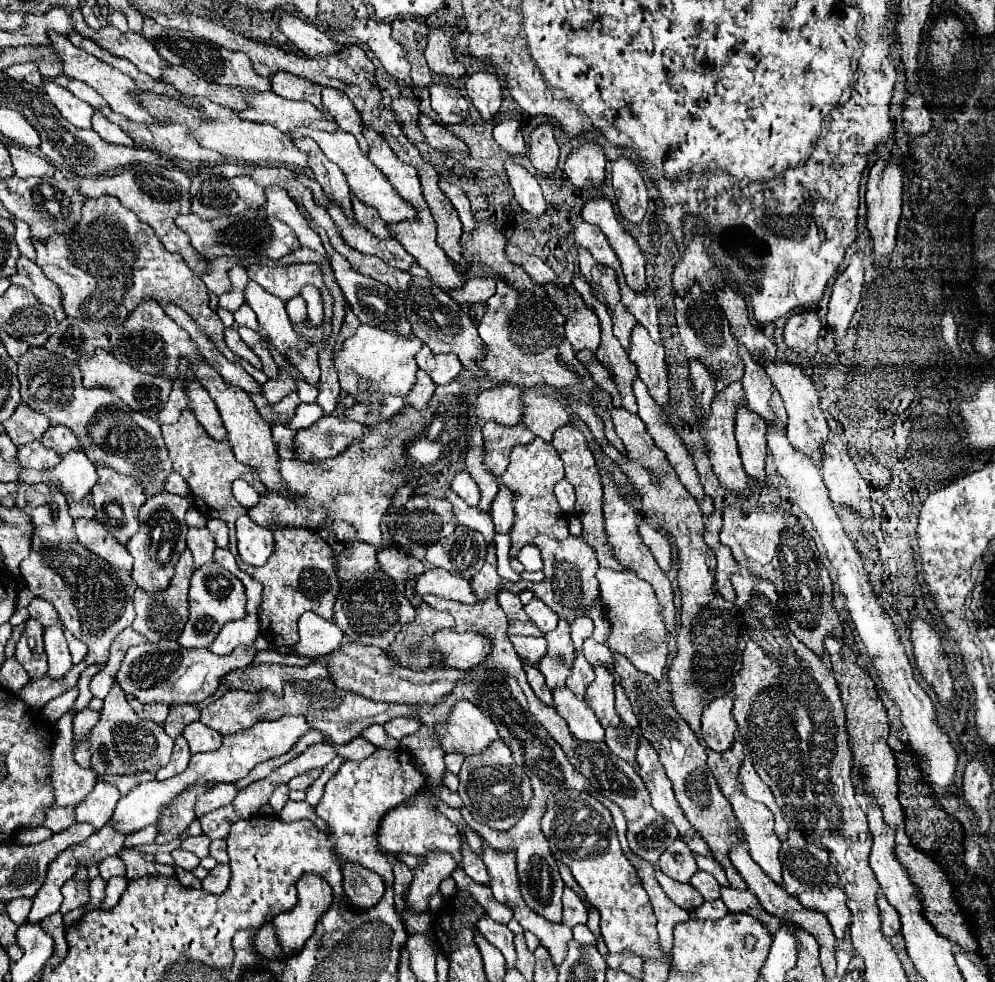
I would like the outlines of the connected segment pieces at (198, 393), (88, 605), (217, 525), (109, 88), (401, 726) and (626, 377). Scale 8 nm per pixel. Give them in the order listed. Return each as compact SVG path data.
M191 382L189 384L189 390L187 390L187 398L191 400L191 410L193 414L197 416L199 424L217 440L227 440L227 434L225 434L225 426L221 422L221 414L217 412L217 406L215 402L211 400L209 392L205 388L201 388L197 382Z
M19 484L17 496L15 496L15 506L21 508L23 512L27 512L33 518L33 526L35 526L31 554L27 560L21 562L21 574L27 584L27 590L31 590L35 596L51 602L55 606L55 610L59 612L59 620L63 622L63 626L67 630L71 630L73 636L77 636L79 640L83 640L89 646L87 666L105 664L109 658L109 646L111 646L113 638L123 628L131 626L131 622L135 618L133 592L135 592L137 584L133 582L131 572L117 570L117 568L109 566L109 562L105 562L103 558L97 558L95 554L91 554L89 550L85 550L85 546L81 546L77 542L77 536L73 530L73 518L69 516L67 500L59 490L51 490L45 484L33 484L33 486Z
M211 518L211 520L207 520L207 528L211 530L217 546L219 546L219 548L227 548L227 540L229 540L227 524L225 524L221 518Z
M49 32L49 40L51 40L53 50L59 50L59 54L61 54L63 74L65 74L65 76L75 78L75 80L81 80L81 82L89 84L91 88L95 88L95 90L105 98L105 102L109 104L109 108L111 108L113 112L123 114L123 116L127 116L127 118L133 120L133 122L143 122L143 124L155 124L155 122L157 122L157 118L153 118L147 110L143 110L143 108L133 100L133 90L137 90L137 86L135 86L135 82L133 82L127 74L123 74L123 72L119 72L119 70L107 66L105 62L99 62L99 60L93 58L91 54L87 54L87 52L75 48L63 34Z
M393 718L393 722L385 722L383 728L385 728L387 736L399 740L403 734L407 736L407 734L415 732L417 726L421 726L421 724L417 720L413 720L413 718Z
M579 276L577 280L573 280L573 288L581 294L581 298L593 306L593 310L597 312L599 316L599 322L601 322L601 344L595 352L595 356L607 364L607 368L611 370L613 374L613 382L617 384L619 392L621 392L621 398L623 398L623 408L629 410L629 412L637 412L637 404L635 404L635 396L633 396L633 380L637 376L637 368L633 366L633 362L627 358L627 352L623 350L623 346L617 342L617 338L613 336L611 332L611 318L609 318L609 312L605 310L605 306L591 294L591 288L587 284L587 280L583 276Z

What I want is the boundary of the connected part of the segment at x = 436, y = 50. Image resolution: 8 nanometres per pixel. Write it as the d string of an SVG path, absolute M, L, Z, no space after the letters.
M437 26L431 28L429 32L429 42L425 48L425 58L429 68L439 74L439 76L453 76L453 78L463 78L465 76L465 66L457 62L449 38L453 36L453 28Z

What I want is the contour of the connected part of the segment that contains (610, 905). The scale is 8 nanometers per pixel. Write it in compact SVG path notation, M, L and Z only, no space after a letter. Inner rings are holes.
M561 790L557 794L553 794L547 800L547 812L541 820L541 830L549 840L551 852L555 858L563 860L569 868L571 874L575 876L575 880L579 882L579 886L585 890L587 900L591 902L591 906L595 906L601 914L601 934L605 938L605 944L609 948L611 954L621 954L625 950L641 956L643 960L655 960L659 958L661 962L667 962L667 956L661 954L661 950L657 948L657 918L653 914L653 906L649 902L649 896L633 868L633 864L625 858L619 840L617 840L617 832L611 820L609 810L597 802L593 796L585 794L585 792L577 792L577 790Z

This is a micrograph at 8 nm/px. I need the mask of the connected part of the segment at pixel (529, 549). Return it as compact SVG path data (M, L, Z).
M523 546L517 552L517 560L525 566L525 570L543 570L543 560L541 560L541 552L535 546Z

